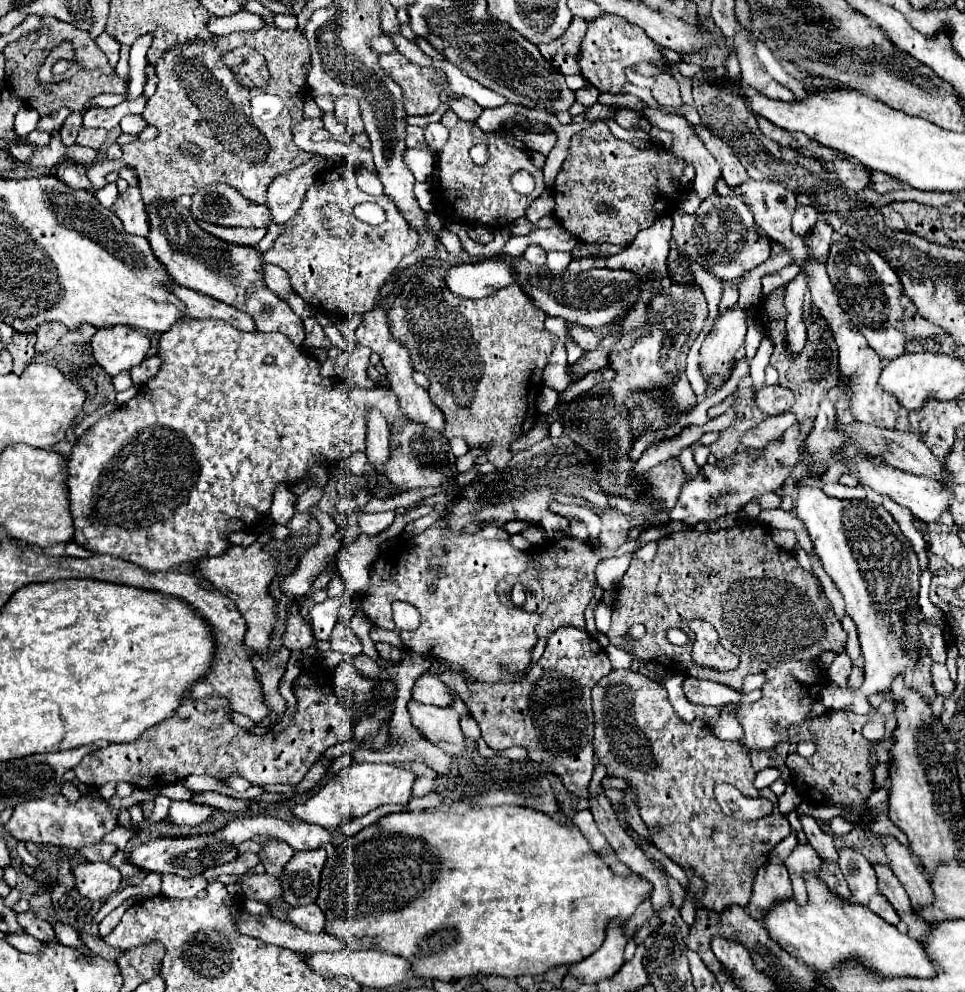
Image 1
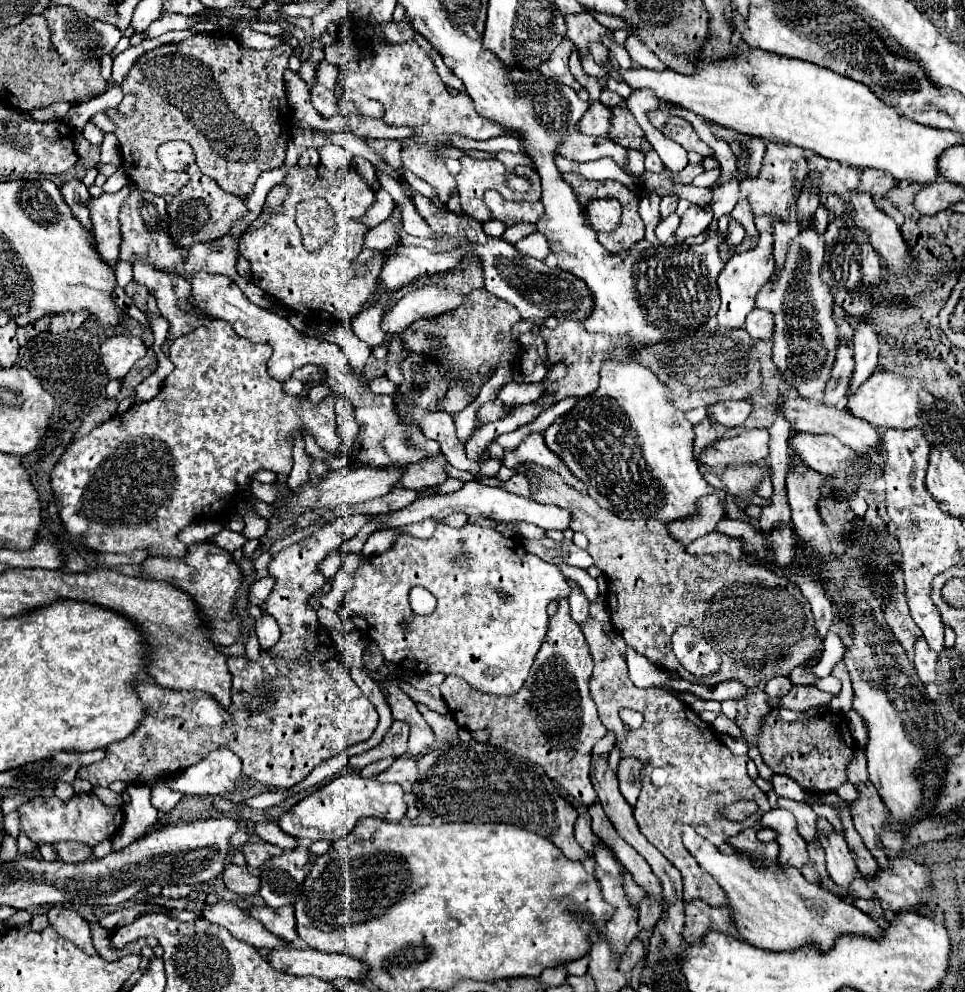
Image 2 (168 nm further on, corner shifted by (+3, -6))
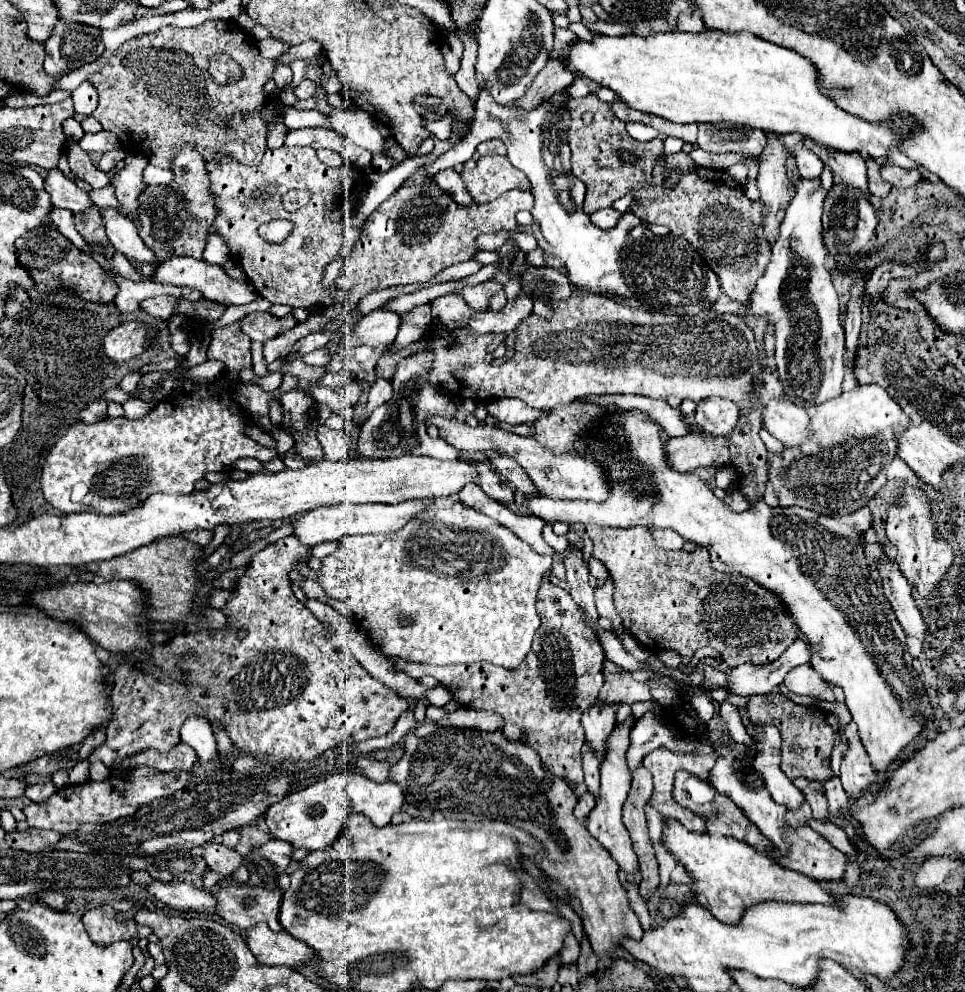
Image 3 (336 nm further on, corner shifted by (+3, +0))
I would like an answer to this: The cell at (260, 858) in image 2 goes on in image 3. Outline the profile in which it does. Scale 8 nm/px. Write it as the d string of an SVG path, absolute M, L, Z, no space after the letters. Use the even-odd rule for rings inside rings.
M246 825L246 827L240 829L240 841L238 841L238 845L236 845L234 849L236 849L240 855L248 855L248 853L252 851L252 847L266 843L268 839L270 839L270 835L268 835L266 831L262 831L260 827L256 827L256 825Z

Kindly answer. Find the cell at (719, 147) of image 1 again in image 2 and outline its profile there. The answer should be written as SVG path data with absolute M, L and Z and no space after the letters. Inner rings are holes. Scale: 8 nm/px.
M654 111L650 113L650 123L660 129L668 139L682 145L686 151L696 151L702 157L716 157L716 153L712 153L712 149L704 141L700 141L688 121L674 115L666 115L662 111Z

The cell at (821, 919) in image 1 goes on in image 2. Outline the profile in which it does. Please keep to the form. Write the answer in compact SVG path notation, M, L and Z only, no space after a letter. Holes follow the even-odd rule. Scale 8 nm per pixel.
M692 827L684 829L684 847L726 891L736 929L740 937L754 947L768 951L796 951L812 945L820 951L828 951L840 935L860 935L870 939L882 937L880 925L872 921L872 917L864 915L858 907L842 901L838 895L822 889L820 885L806 881L794 867L778 873L760 871L752 865L748 855L724 855L704 837L696 835Z

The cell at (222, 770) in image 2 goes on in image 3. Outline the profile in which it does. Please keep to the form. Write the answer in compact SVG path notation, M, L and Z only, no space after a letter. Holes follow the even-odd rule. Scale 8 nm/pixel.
M200 715L186 717L186 721L180 729L180 739L196 751L196 755L200 757L202 763L212 761L218 755L216 741L214 741L214 735L212 735L212 729L210 729L210 723L206 717L200 717Z

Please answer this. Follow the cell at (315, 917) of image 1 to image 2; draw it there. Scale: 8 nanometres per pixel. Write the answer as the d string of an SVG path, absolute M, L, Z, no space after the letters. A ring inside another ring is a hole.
M286 905L280 909L272 909L272 907L252 907L248 909L248 913L258 919L268 931L272 931L274 935L296 943L300 937L296 935L296 915L294 915L294 907Z

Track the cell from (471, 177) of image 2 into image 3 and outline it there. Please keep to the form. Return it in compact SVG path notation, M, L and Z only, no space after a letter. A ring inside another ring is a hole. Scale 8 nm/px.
M504 155L480 157L472 169L462 171L462 179L474 203L494 201L510 189L530 189L528 177L520 169L514 169L514 165Z

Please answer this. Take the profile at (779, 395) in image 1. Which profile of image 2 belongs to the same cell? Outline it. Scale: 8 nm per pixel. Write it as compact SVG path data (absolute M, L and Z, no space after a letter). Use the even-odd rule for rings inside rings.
M740 399L740 401L720 401L716 405L708 407L710 415L724 427L736 427L746 421L746 417L752 413L752 401Z

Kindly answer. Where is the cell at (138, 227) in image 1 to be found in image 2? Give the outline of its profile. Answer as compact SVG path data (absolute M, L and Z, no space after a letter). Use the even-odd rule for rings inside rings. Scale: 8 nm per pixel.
M122 187L118 193L104 193L98 199L90 201L92 225L96 247L106 263L118 261L118 247L122 243L120 237L120 203L128 199L130 187Z

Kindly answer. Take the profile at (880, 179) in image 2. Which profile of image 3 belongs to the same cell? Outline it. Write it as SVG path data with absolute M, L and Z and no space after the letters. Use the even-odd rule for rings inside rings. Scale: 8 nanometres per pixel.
M886 163L882 167L882 179L892 183L894 187L910 187L910 185L918 183L922 179L922 175L918 169L902 169L898 165Z

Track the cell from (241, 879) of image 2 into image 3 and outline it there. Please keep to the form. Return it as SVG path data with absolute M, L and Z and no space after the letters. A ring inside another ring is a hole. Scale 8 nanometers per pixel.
M208 843L208 845L204 845L202 857L208 863L208 867L212 871L220 873L222 877L230 877L242 863L242 857L234 849L226 847L222 843Z

